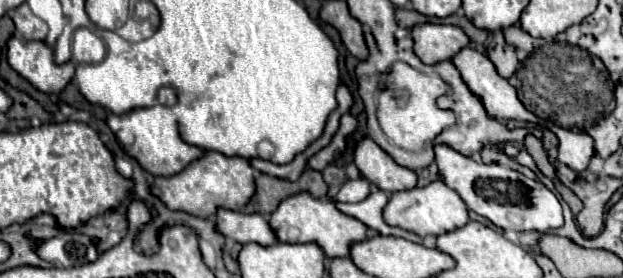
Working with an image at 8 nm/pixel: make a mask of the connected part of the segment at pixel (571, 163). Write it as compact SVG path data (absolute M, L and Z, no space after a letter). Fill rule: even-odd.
M558 127L558 161L574 171L584 171L595 154L594 141L584 131Z

